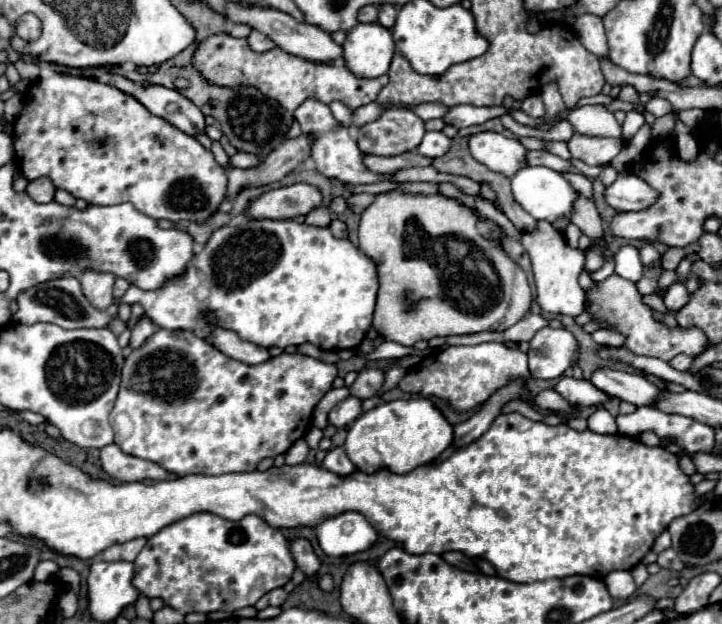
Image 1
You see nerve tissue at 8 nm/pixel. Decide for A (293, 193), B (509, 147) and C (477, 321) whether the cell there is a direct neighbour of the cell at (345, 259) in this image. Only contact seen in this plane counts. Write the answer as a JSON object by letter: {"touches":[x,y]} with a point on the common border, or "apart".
{"A":{"touches":[271,218]},"B":"apart","C":{"touches":[376,276]}}

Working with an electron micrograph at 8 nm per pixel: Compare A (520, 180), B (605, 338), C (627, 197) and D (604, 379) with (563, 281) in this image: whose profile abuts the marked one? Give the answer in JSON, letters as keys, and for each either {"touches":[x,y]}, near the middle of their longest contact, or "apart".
{"A":{"touches":[545,220]},"B":"apart","C":"apart","D":"apart"}

